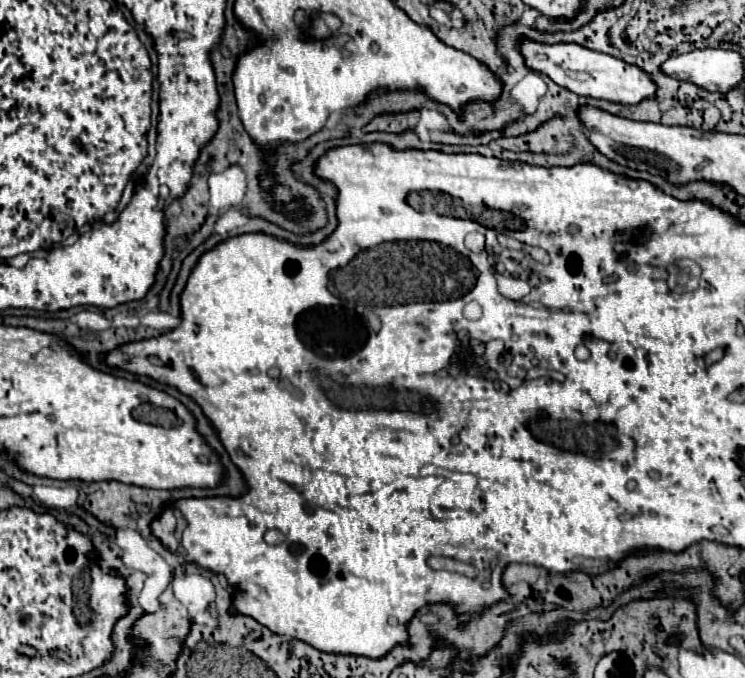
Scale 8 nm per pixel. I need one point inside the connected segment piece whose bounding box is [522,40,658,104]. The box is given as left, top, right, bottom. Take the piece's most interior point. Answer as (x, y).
(585, 72)

